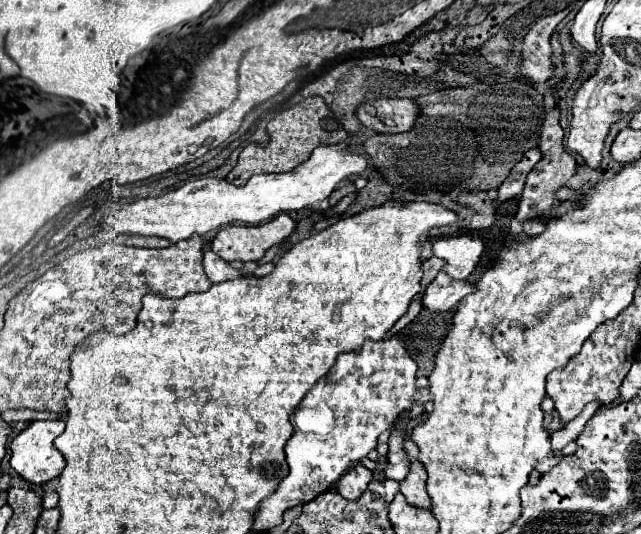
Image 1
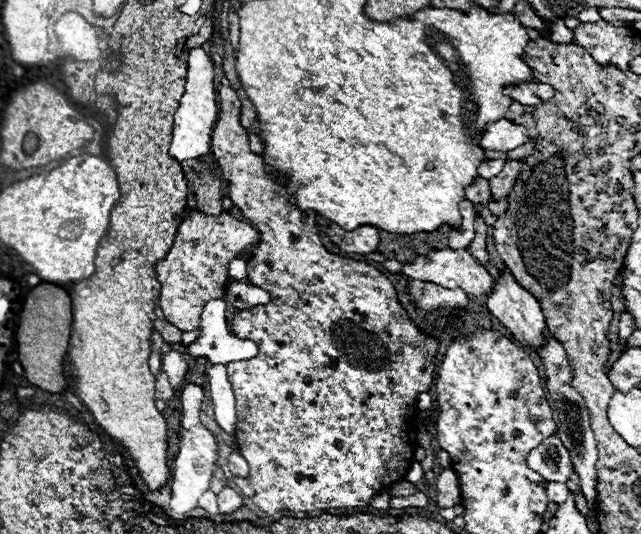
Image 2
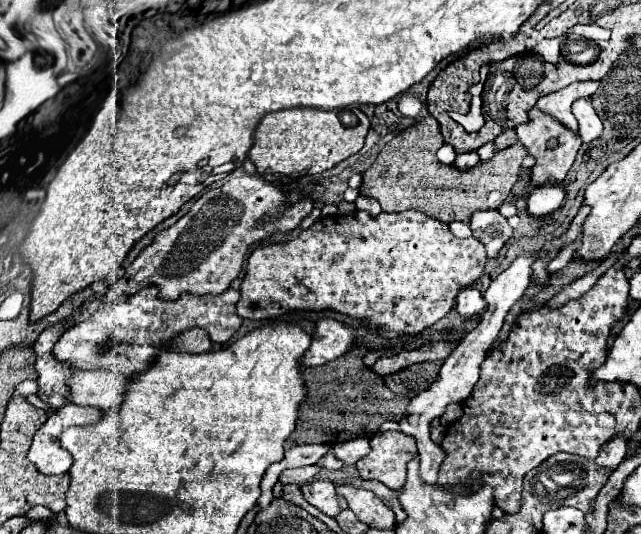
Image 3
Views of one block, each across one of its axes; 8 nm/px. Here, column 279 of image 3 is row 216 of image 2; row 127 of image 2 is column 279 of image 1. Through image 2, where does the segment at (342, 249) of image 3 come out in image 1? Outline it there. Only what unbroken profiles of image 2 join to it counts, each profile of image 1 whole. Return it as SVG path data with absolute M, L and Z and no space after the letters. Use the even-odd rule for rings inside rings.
M278 214L258 226L224 226L212 240L212 252L222 260L260 260L264 252L286 240L294 232L294 220L288 214Z

